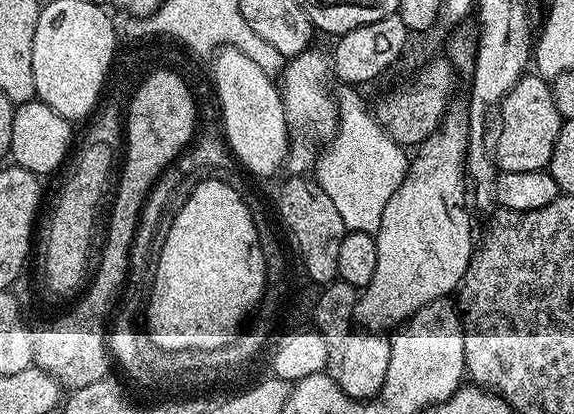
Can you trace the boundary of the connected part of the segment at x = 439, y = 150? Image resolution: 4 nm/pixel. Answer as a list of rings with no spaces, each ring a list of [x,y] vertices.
[[[454,105],[443,115],[436,130],[413,152],[400,189],[392,193],[392,201],[384,205],[384,217],[380,217],[380,229],[376,233],[376,273],[372,273],[372,281],[361,288],[354,310],[354,322],[359,328],[375,333],[389,332],[412,318],[424,305],[457,292],[470,264],[470,256],[476,250],[475,236],[474,239],[470,236],[471,208],[468,206],[466,146],[469,140],[469,110]]]

